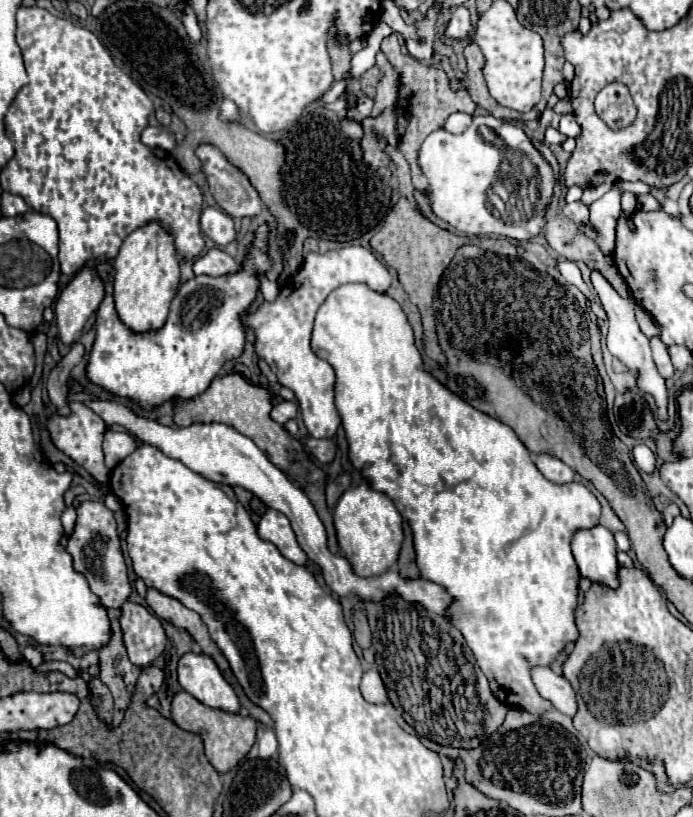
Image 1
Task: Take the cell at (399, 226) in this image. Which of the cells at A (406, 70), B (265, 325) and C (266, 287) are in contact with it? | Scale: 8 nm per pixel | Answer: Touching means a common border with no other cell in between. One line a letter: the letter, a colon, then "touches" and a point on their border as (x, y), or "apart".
A: touches (402, 154)
B: touches (385, 264)
C: apart

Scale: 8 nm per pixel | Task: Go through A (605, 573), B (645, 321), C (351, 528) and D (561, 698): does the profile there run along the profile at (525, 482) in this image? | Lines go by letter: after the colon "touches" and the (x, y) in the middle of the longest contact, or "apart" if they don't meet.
A: touches (571, 550)
B: apart
C: touches (385, 495)
D: touches (535, 686)

